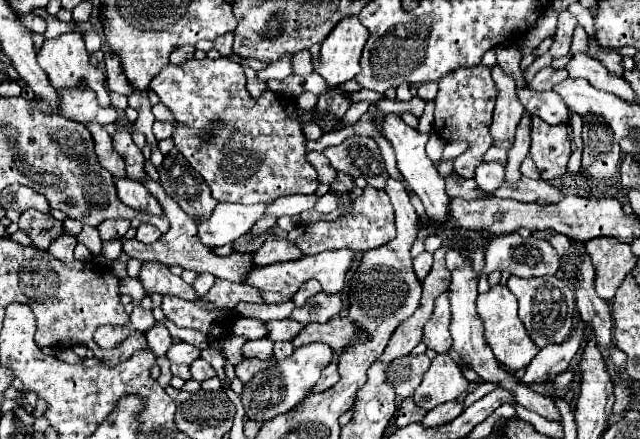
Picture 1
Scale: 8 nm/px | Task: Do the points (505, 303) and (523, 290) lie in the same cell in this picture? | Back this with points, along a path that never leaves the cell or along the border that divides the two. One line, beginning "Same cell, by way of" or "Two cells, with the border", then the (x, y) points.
Two cells, with the border (506, 285), (509, 291), (517, 297), (518, 314), (525, 329), (527, 329), (529, 337), (532, 337), (535, 345), (540, 348)

